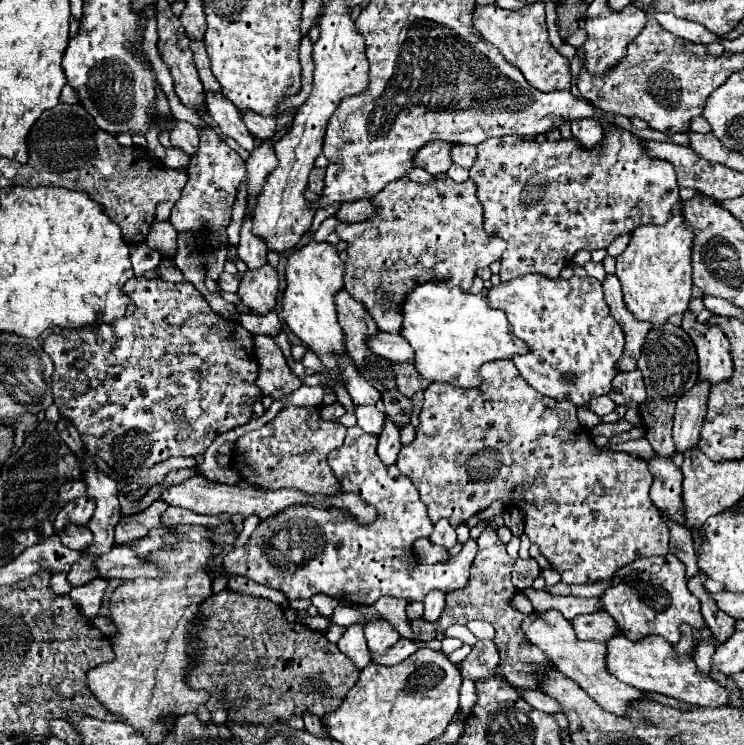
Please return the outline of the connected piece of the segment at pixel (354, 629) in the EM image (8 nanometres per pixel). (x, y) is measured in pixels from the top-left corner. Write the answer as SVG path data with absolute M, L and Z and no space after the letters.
M362 624L350 626L344 636L340 638L340 650L358 666L360 670L364 670L370 664L370 656L366 650L366 640L364 640L364 632L362 632Z

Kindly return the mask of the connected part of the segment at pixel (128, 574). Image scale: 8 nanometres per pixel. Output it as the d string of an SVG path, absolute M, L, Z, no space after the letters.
M112 548L108 556L100 556L96 560L96 570L100 572L100 578L104 580L132 580L132 578L150 578L156 574L156 566L150 562L144 562L136 556L134 550L126 548Z

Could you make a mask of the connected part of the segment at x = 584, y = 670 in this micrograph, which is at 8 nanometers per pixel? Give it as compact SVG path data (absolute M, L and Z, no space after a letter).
M544 610L544 612L532 612L526 616L526 620L522 620L522 632L526 634L526 638L538 646L554 664L556 668L566 674L568 678L572 678L580 688L584 688L604 710L616 714L616 716L624 716L626 706L632 700L640 700L642 692L620 682L618 678L614 678L612 674L608 674L606 666L604 666L604 656L606 656L606 646L600 642L582 642L576 638L572 624L558 612L558 610Z

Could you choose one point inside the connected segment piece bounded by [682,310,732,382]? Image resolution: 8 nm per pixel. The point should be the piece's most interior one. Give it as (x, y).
(712, 346)

